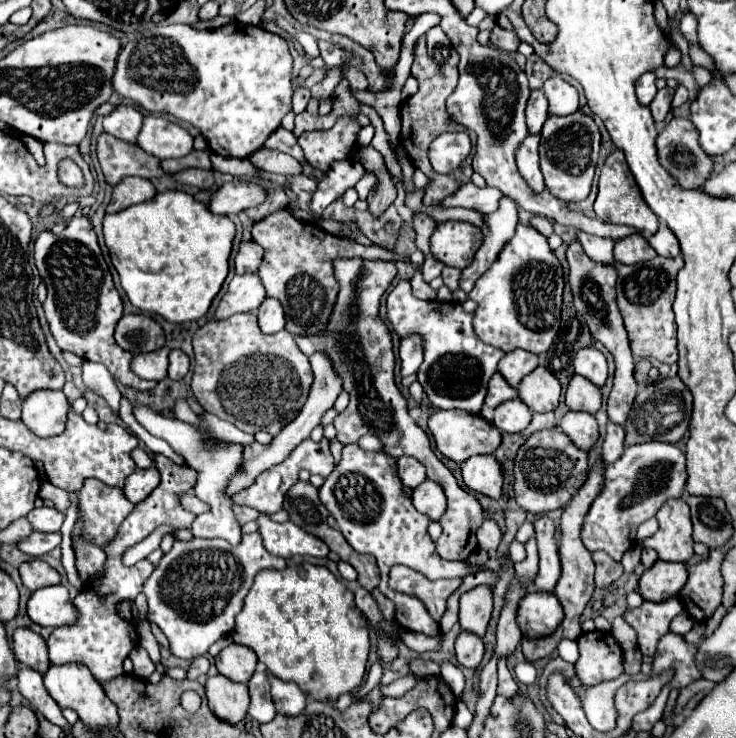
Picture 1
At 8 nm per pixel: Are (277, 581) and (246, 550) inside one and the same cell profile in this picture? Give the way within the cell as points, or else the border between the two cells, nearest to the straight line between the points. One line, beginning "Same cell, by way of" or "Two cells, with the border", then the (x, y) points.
Two cells, with the border (230, 634), (235, 628), (236, 616), (242, 611), (244, 598), (251, 590), (254, 578), (265, 569), (284, 570), (289, 563)

